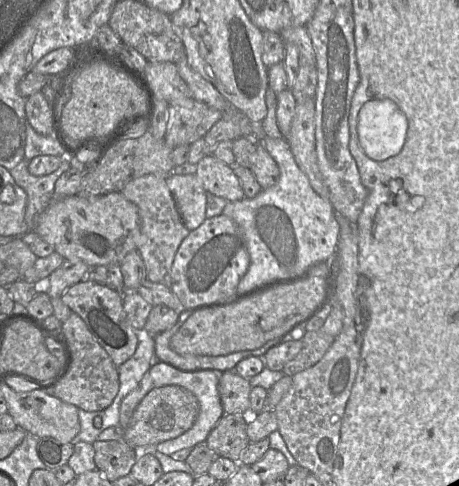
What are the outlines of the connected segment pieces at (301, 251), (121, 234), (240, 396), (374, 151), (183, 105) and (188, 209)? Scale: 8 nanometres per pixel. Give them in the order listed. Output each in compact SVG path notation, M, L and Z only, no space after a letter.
M264 137L259 143L263 143L279 167L280 176L277 183L262 189L253 198L228 201L222 212L242 230L250 256L249 267L238 283L237 294L272 280L296 276L307 267L320 262L334 260L340 231L330 200L320 196L312 188L308 177L297 165L286 138Z
M121 192L102 196L75 195L52 201L38 216L35 232L65 260L84 261L92 268L120 264L129 252L137 250L140 217L137 206Z
M233 371L219 373L219 394L225 414L250 415L249 379Z
M390 99L370 100L359 111L359 143L375 159L397 154L405 142L407 127L406 117Z
M194 98L173 101L168 108L169 117L165 136L167 146L190 145L203 138L211 127L219 121L221 111Z
M174 173L165 180L185 226L189 231L198 228L207 218L207 192L201 180L196 174Z

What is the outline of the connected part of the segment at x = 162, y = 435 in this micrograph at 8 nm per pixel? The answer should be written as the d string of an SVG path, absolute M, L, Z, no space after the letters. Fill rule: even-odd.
M178 385L154 387L138 404L126 429L123 440L140 453L156 453L155 445L179 437L196 422L200 413L199 400L191 391Z

